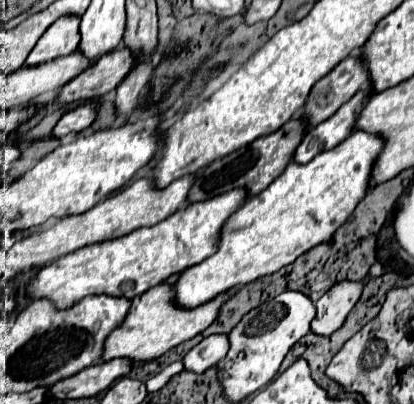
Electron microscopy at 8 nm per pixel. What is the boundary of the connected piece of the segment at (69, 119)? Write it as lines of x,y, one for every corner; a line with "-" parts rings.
83,104
83,106
77,106
73,110
67,110
61,116
61,120
57,122
57,126
53,128
51,136
63,138
69,132
81,132
81,130
89,128
95,120
95,110
97,110
97,104

